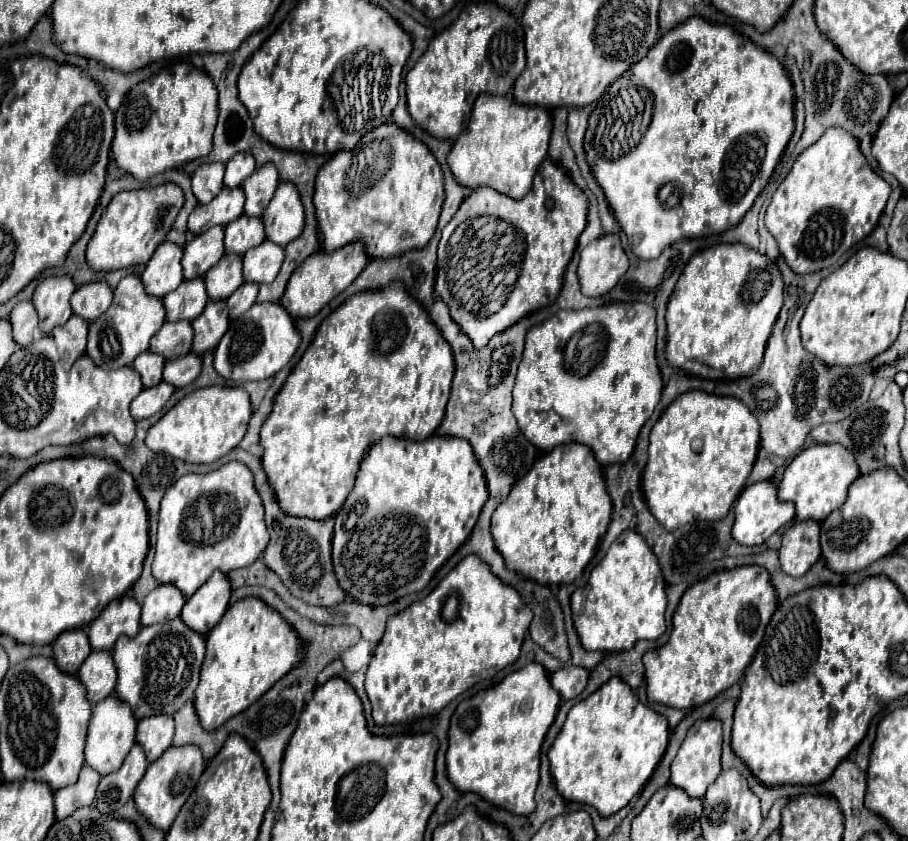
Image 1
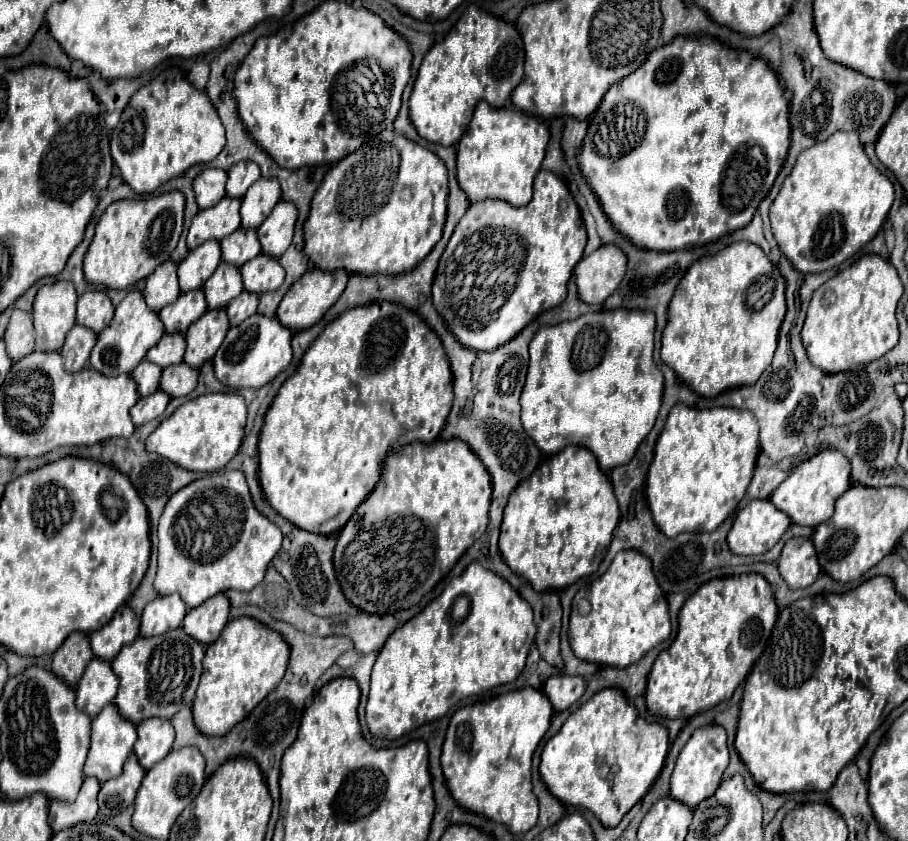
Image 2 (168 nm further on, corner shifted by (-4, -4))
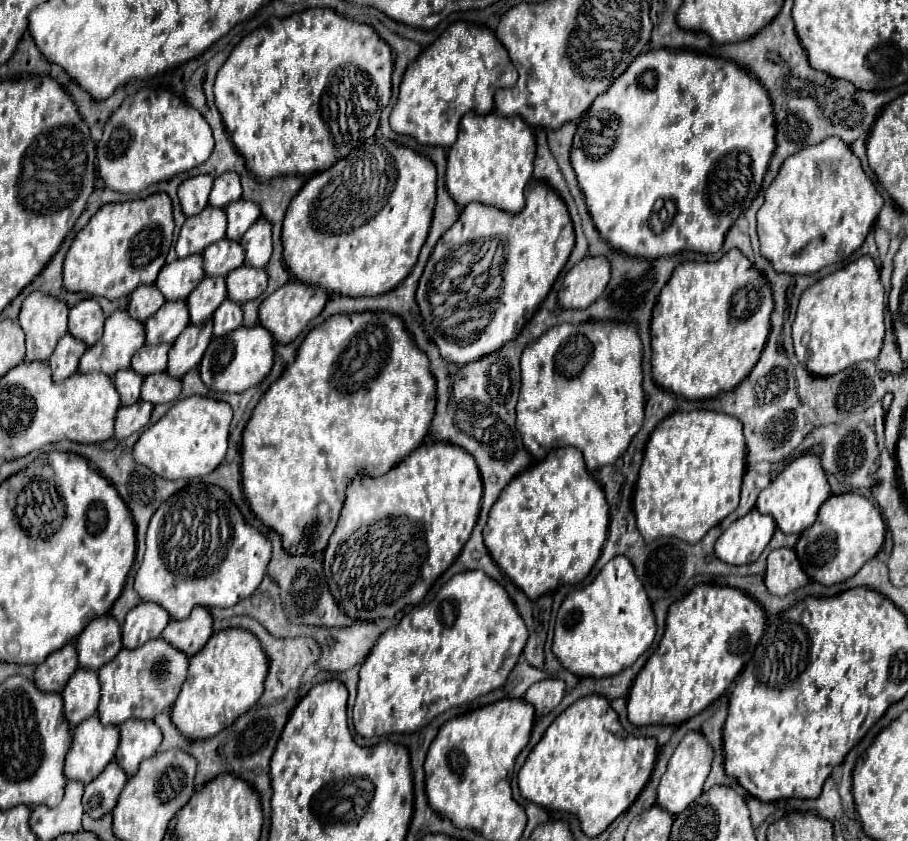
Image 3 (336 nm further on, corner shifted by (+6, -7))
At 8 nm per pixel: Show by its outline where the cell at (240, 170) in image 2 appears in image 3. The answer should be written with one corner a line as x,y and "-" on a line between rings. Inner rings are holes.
226,172
214,180
214,188
210,192
208,204
214,208
226,208
230,202
238,200
242,196
242,184
238,174

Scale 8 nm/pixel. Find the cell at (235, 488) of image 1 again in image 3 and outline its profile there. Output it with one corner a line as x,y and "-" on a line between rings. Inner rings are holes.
194,482
172,494
162,506
154,512
148,534
146,534
146,554
144,562
136,574
134,588
144,602
156,602
168,610
174,620
188,618
190,610
200,604
206,608
212,606
234,606
238,600
248,598
266,574
266,566
272,556
270,540
260,534
256,528
244,522
238,506
216,484

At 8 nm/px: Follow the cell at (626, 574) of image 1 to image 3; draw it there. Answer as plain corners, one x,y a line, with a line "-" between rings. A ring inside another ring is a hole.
626,556
612,558
584,588
570,592
556,618
552,652
566,670
584,676
614,676
630,668
652,644
656,618
652,604

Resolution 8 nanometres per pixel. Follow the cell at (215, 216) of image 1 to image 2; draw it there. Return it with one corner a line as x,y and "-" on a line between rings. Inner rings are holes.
224,197
218,205
194,215
188,231
188,249
196,249
208,239
224,239
240,227
240,199

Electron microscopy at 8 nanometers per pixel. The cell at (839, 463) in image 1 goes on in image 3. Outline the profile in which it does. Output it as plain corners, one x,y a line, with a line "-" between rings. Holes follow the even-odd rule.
804,454
796,458
792,464
788,464
762,494
758,496
756,510
762,514
770,514
776,522
776,526
784,534
802,534
802,530
810,528
816,522
818,508
822,502
830,496
830,484
826,478
826,472
822,468
822,462
814,454

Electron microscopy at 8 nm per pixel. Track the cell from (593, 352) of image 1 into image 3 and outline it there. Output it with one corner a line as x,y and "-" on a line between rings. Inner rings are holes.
588,320
588,322
580,322
580,324
560,324
550,328
548,332
544,332
538,340
534,340
530,346
524,348
522,358
520,358
520,368
522,368
522,386
520,386
520,396
518,396
518,404
516,404
516,430
522,434
524,446
526,450
536,458
542,460
546,458
546,454
554,448
562,448
562,446
574,446
582,452
586,468
590,472
596,472
602,466
610,466
614,464
620,454
626,450
626,446
630,444
632,436
642,428
644,424
644,388
642,388
642,342
640,342
640,332
638,326
632,322
598,322
598,320

